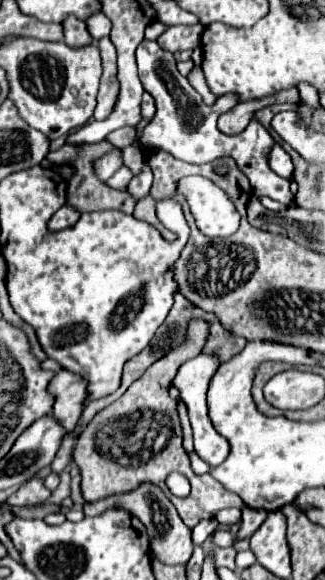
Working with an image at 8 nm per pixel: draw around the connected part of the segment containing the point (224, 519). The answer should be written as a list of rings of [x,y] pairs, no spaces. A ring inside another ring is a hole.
[[[225,508],[220,510],[215,518],[219,520],[219,524],[235,524],[241,520],[241,510],[239,508]]]

